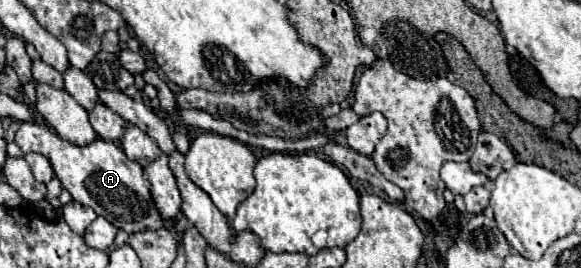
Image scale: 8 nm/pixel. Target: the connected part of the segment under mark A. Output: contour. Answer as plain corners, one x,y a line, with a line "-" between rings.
32,121
20,123
16,131
16,145
24,151
36,151
50,159
54,173
60,177
62,187
70,191
72,199
84,207
92,207
96,215
108,219
114,227
126,231
128,235
138,231
154,231
164,227
164,219
158,215
150,195
150,181
144,177
142,167
128,159
120,145
104,139
96,139
90,145
78,147
60,139
50,127
36,125

